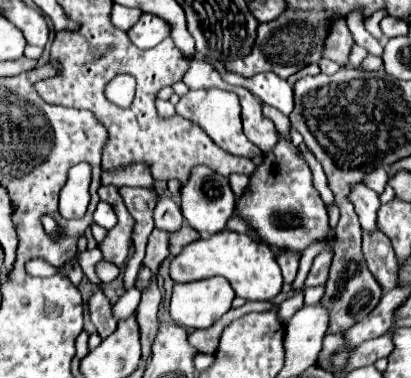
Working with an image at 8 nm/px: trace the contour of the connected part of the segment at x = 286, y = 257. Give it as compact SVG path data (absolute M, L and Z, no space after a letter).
M286 250L278 256L278 264L282 268L282 276L284 276L284 282L292 284L292 280L296 278L296 272L298 272L298 260L300 260L302 252L300 250Z

